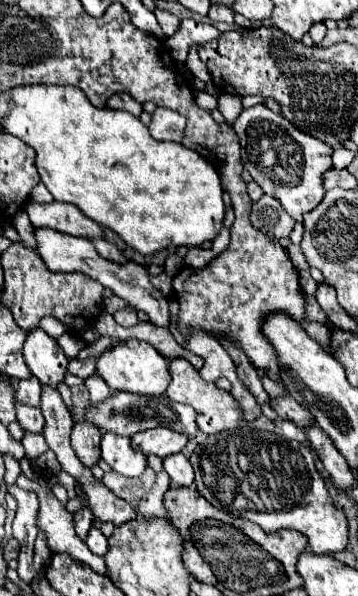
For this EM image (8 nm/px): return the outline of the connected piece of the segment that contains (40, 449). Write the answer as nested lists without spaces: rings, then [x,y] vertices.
[[[25,431],[21,443],[25,447],[25,457],[31,461],[35,461],[39,455],[43,455],[47,451],[47,443],[45,443],[43,435],[33,435],[33,433]]]

